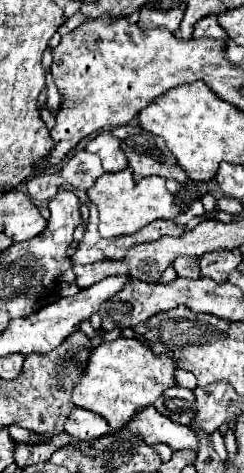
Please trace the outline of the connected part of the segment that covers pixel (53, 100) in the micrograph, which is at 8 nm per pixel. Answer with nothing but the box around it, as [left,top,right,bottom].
[46,73,60,113]

